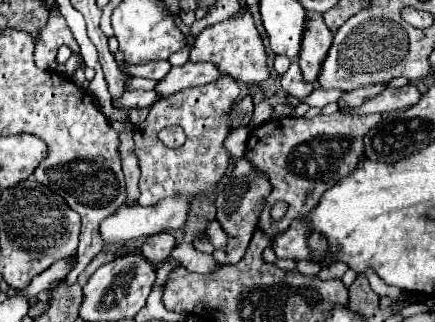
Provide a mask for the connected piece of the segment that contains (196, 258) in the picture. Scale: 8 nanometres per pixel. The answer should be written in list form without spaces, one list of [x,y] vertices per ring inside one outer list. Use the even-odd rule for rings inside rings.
[[[182,243],[174,247],[174,253],[170,259],[176,259],[182,263],[182,267],[194,271],[194,273],[210,273],[218,267],[212,255],[206,255],[202,251],[196,251],[190,243]]]

